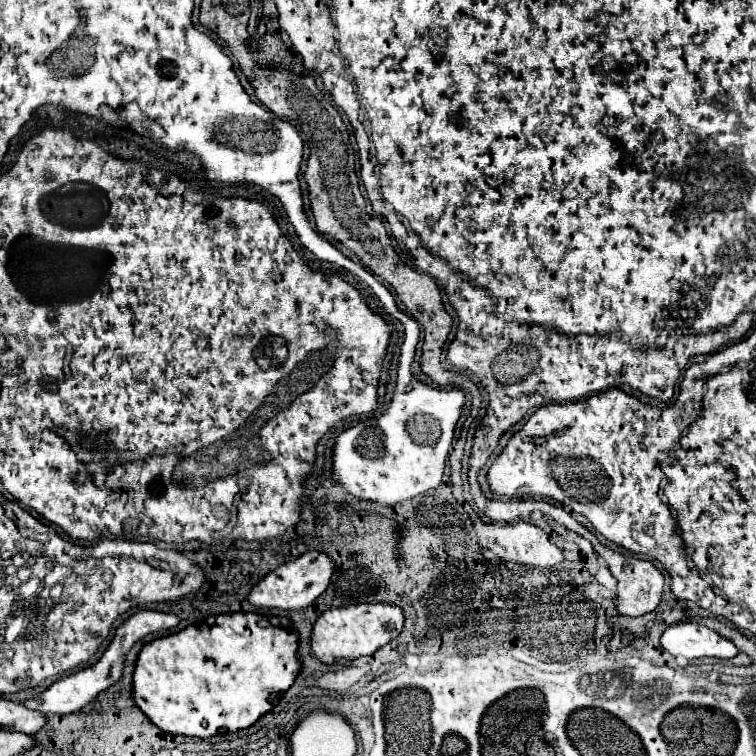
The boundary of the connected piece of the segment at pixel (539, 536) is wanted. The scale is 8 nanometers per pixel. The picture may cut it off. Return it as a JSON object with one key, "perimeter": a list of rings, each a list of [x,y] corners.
{"perimeter":[[[463,504],[468,514],[472,516],[474,538],[478,538],[478,546],[482,546],[490,558],[502,558],[502,562],[518,562],[518,566],[538,566],[538,570],[556,570],[564,562],[560,548],[550,542],[542,528],[522,521],[513,526],[484,524],[469,504]]]}

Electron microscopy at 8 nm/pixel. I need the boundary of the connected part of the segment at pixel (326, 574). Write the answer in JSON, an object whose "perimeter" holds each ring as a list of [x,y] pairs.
{"perimeter":[[[306,552],[294,562],[278,566],[274,572],[266,574],[250,592],[248,602],[258,608],[278,608],[278,610],[302,610],[310,606],[330,584],[334,572],[334,562],[324,552]]]}

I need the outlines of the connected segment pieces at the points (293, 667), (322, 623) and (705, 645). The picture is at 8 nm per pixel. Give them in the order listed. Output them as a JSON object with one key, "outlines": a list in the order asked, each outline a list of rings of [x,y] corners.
{"outlines":[[[[218,614],[204,620],[204,630],[188,626],[142,648],[134,670],[134,702],[170,734],[208,738],[256,724],[296,682],[300,668],[298,630],[286,616]]],[[[356,604],[332,608],[314,624],[312,654],[324,664],[348,664],[360,656],[374,654],[380,646],[394,640],[404,628],[404,610],[396,604]]],[[[684,622],[684,624],[670,626],[662,634],[662,646],[672,656],[684,656],[688,660],[704,658],[704,656],[730,660],[740,654],[738,648],[730,640],[722,638],[714,630],[702,624],[696,624],[696,622]]]]}

